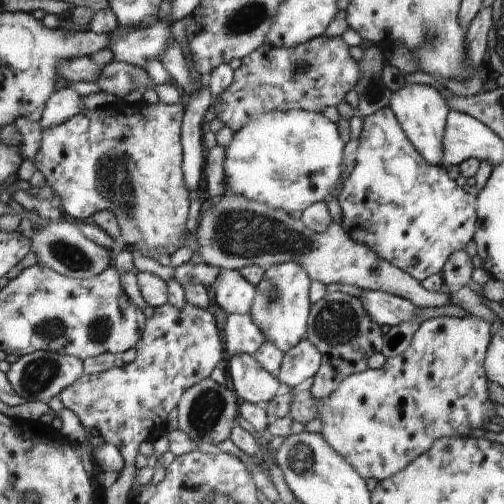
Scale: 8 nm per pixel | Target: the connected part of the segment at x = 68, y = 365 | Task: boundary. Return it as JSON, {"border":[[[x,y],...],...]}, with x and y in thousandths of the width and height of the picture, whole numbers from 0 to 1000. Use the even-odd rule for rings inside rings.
{"border":[[[73,696],[44,704],[20,726],[12,750],[36,786],[52,796],[81,796],[87,802],[141,766],[167,744],[167,712],[101,696]]]}

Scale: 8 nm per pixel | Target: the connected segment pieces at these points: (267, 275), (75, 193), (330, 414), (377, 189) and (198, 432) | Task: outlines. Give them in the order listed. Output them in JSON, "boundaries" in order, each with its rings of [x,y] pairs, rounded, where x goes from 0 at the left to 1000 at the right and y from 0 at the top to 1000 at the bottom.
{"boundaries":[[[[595,518],[563,520],[526,536],[520,558],[510,565],[502,613],[494,619],[500,639],[516,651],[524,677],[548,683],[552,694],[567,700],[605,671],[613,657],[613,623],[621,611],[619,563],[621,556]]],[[[355,200],[351,206],[325,206],[325,202],[310,202],[310,206],[292,206],[282,202],[278,208],[248,208],[248,214],[238,204],[228,204],[222,210],[198,212],[183,218],[165,214],[165,218],[151,226],[145,234],[103,250],[93,258],[83,260],[81,294],[67,313],[65,325],[71,337],[79,339],[91,363],[105,375],[105,381],[119,389],[123,409],[133,427],[139,427],[151,440],[181,438],[202,417],[214,417],[232,429],[234,448],[242,460],[242,482],[260,500],[272,498],[282,508],[306,512],[317,518],[323,512],[333,512],[345,504],[355,492],[365,490],[365,476],[369,476],[369,437],[373,437],[373,377],[365,369],[361,357],[361,290],[357,290],[357,266],[361,266],[369,214],[365,206]]],[[[929,623],[921,631],[907,629],[861,629],[851,635],[839,637],[837,645],[821,659],[817,679],[802,702],[794,702],[786,708],[772,708],[762,726],[752,734],[728,732],[722,738],[706,738],[704,742],[694,742],[687,746],[671,762],[671,770],[659,778],[647,790],[647,794],[631,794],[623,790],[623,802],[627,802],[627,831],[633,831],[639,841],[639,861],[661,889],[669,901],[683,905],[687,913],[710,937],[714,937],[718,948],[730,952],[730,948],[742,948],[750,956],[764,954],[770,948],[778,948],[782,940],[796,938],[802,931],[810,931],[821,913],[827,913],[829,901],[833,897],[845,897],[861,877],[865,869],[885,869],[885,867],[931,867],[933,855],[938,851],[952,851],[960,841],[974,837],[980,829],[980,802],[972,798],[968,790],[968,738],[962,734],[962,714],[964,702],[968,700],[972,679],[976,667],[972,663],[972,651],[976,641],[948,631],[948,627],[938,627]]],[[[772,212],[758,214],[758,218],[750,218],[750,222],[740,228],[722,232],[722,252],[718,254],[718,264],[712,274],[714,286],[710,286],[702,335],[690,345],[687,359],[679,365],[681,373],[669,391],[671,405],[675,405],[675,413],[679,415],[677,448],[698,468],[700,476],[730,490],[742,504],[778,522],[782,530],[790,530],[808,544],[817,546],[819,552],[827,554],[833,562],[853,548],[875,544],[885,516],[893,512],[893,504],[923,496],[925,486],[944,468],[950,437],[946,429],[944,385],[923,381],[917,371],[905,365],[905,357],[889,349],[889,337],[881,331],[859,329],[857,325],[845,323],[833,302],[827,300],[827,294],[813,284],[802,254],[796,250],[794,238]]],[[[409,750],[373,770],[353,798],[353,851],[389,879],[433,883],[464,855],[464,833],[474,825],[476,796],[470,784],[448,768]]]]}

